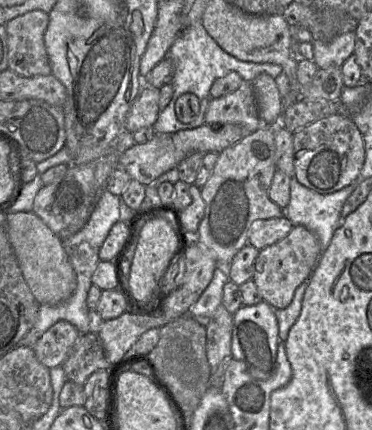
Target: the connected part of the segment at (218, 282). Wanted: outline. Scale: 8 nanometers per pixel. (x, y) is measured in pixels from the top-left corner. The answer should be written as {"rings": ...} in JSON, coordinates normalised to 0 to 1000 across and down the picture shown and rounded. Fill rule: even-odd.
{"rings":[[[583,619],[567,656],[511,716],[508,730],[527,742],[562,742],[583,714],[597,707],[599,667],[610,653],[616,653],[610,623]]]}

